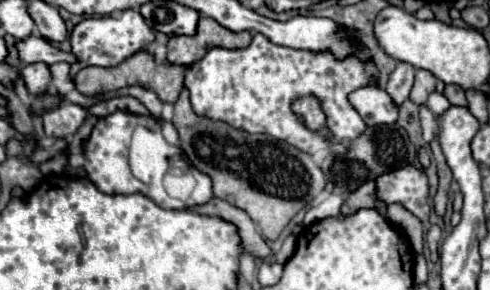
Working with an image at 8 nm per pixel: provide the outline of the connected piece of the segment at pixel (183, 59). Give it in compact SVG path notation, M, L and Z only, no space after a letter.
M202 16L198 22L198 32L194 36L172 36L168 40L168 62L186 66L194 60L200 60L214 46L236 50L246 48L250 42L250 32L230 32L222 28L216 20Z

